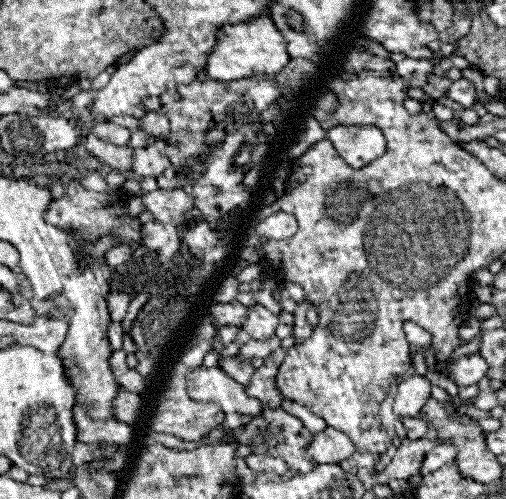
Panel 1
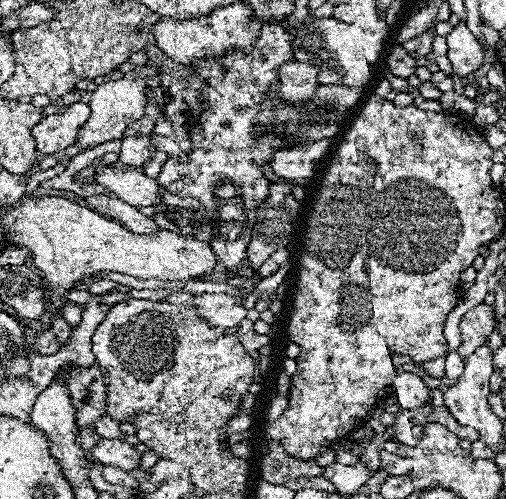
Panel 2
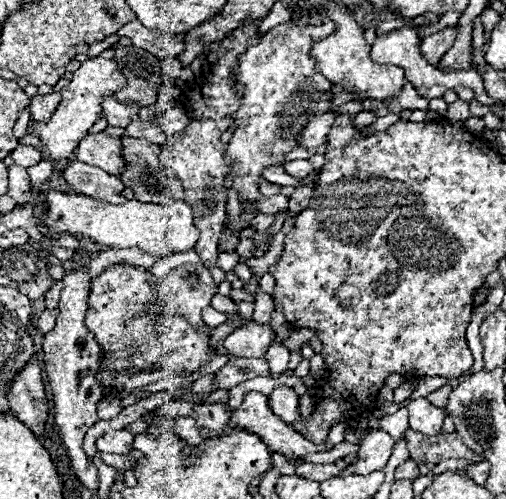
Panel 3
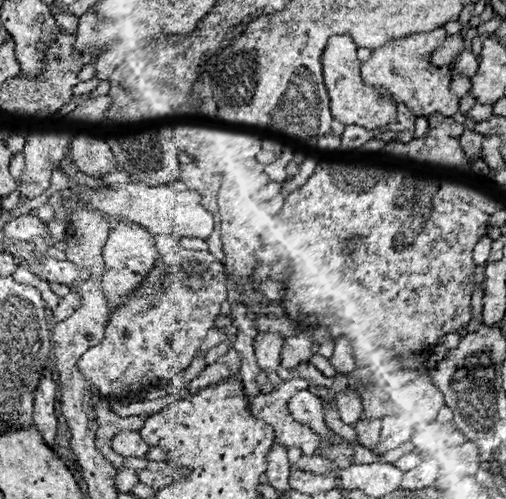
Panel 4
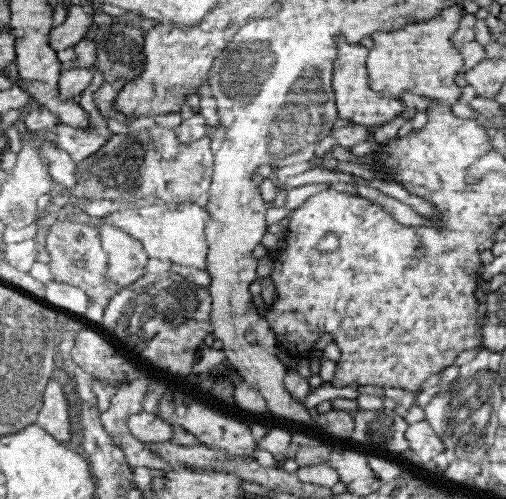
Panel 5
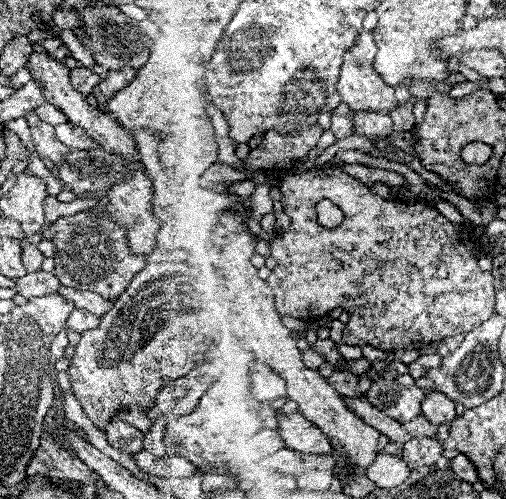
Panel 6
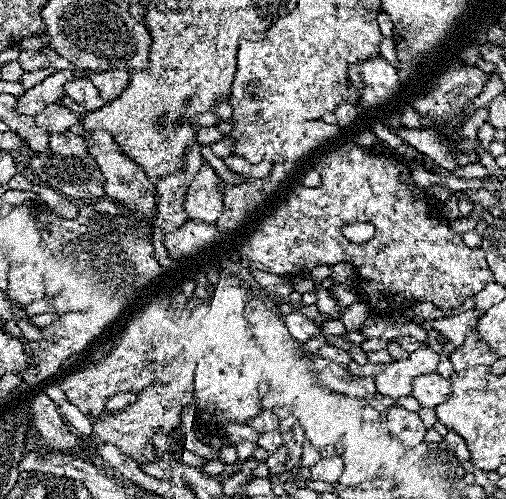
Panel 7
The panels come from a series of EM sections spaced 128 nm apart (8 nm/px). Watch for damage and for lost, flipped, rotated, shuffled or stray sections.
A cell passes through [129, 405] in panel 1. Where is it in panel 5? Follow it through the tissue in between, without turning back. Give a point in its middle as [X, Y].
[147, 428]

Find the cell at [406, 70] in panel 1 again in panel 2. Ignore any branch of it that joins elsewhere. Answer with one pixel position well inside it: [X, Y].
[422, 47]

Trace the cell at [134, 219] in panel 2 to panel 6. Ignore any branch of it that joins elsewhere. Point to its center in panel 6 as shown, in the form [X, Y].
[50, 148]

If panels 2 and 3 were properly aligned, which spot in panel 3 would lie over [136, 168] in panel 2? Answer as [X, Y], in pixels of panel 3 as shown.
[123, 145]

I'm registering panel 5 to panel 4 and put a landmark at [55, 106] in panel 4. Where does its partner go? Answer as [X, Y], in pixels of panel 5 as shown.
[50, 76]

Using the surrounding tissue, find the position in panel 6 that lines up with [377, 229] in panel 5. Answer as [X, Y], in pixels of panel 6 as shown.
[379, 207]

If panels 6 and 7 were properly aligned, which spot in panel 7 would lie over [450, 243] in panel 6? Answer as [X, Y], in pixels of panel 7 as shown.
[434, 215]

